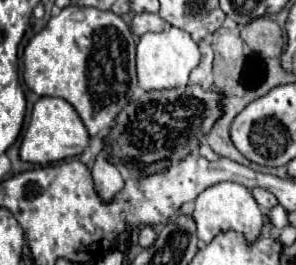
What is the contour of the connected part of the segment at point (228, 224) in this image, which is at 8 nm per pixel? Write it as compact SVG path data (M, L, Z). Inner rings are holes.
M219 182L219 184L207 188L205 192L201 192L195 200L193 218L197 224L197 236L205 244L209 244L219 232L227 232L227 230L235 230L235 232L243 234L247 238L247 242L253 244L259 238L259 232L265 224L259 204L255 204L255 198L251 196L251 192L245 186L235 184L235 182Z

